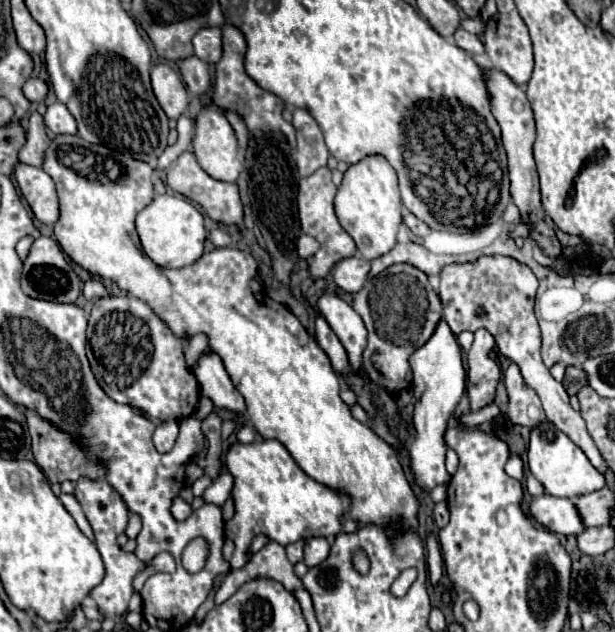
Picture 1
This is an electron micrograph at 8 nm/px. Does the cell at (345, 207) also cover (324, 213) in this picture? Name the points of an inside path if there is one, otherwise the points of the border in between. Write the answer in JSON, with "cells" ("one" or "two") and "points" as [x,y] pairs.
{"cells":"two","points":[[338,187],[334,199],[336,217],[342,229],[354,240],[358,253]]}

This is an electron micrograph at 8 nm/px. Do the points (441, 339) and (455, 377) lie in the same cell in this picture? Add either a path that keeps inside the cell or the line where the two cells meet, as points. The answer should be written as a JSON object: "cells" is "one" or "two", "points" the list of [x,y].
{"cells":"one","points":[[449,359]]}

